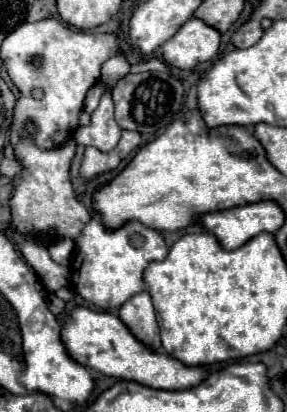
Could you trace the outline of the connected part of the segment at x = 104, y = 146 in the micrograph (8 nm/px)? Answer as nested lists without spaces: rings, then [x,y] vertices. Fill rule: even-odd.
[[[105,90],[97,110],[93,112],[91,124],[79,128],[79,140],[83,146],[95,146],[101,152],[111,152],[117,146],[121,138],[121,128],[113,118],[111,104],[111,90]]]

